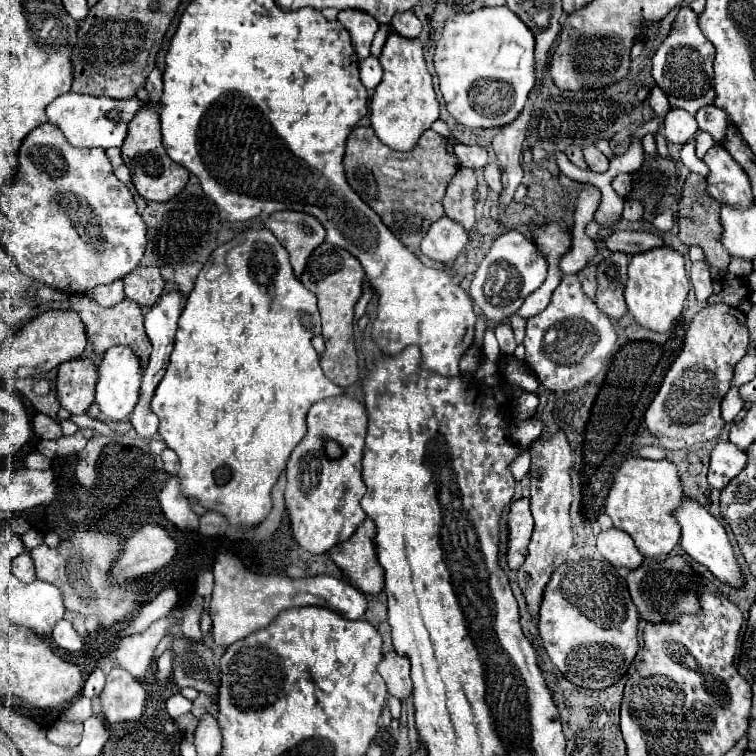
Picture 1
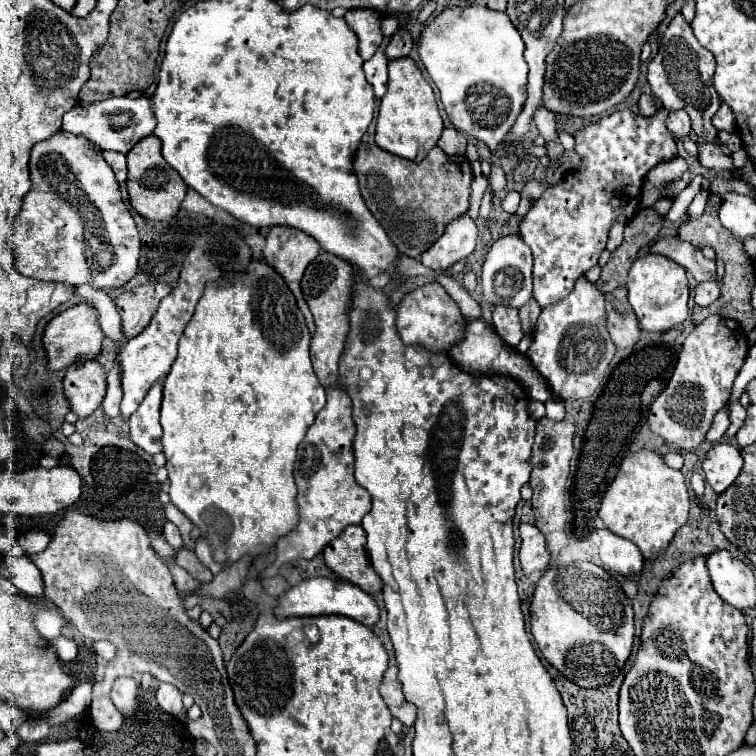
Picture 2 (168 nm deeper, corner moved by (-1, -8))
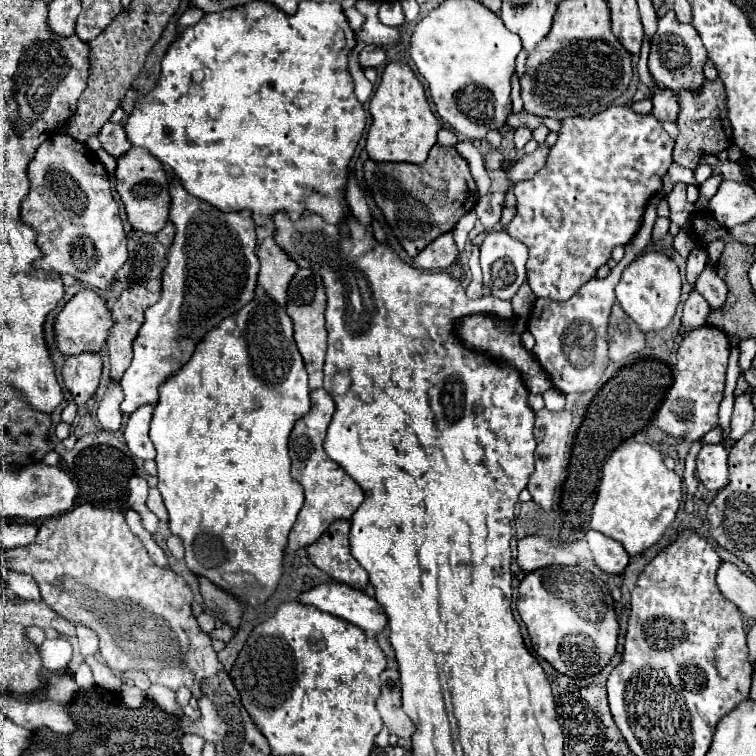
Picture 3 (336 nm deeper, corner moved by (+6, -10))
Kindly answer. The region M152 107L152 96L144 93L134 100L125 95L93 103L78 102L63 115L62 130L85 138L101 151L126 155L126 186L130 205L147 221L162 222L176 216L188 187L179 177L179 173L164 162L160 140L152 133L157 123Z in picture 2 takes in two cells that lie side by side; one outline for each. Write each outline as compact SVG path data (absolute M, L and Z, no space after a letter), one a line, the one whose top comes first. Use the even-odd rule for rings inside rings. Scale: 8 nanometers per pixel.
M128 96L111 97L93 103L81 103L71 108L62 117L62 130L75 134L98 146L101 151L112 151L127 155L127 152L139 142L150 136L157 123L157 117L152 110L152 96L134 99Z
M151 133L150 136L139 140L126 155L127 180L126 186L129 191L131 206L144 219L162 222L176 216L187 194L187 184L179 177L176 170L171 169L164 162L162 145L159 138Z

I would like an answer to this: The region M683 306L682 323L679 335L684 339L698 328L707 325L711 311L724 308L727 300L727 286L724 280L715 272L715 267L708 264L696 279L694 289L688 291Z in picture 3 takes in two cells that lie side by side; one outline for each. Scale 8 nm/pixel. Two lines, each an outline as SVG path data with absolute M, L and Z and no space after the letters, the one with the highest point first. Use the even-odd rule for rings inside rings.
M712 264L704 267L704 271L696 279L694 290L704 297L711 311L724 308L727 300L727 286L715 272Z
M696 290L688 291L688 296L683 306L682 323L680 324L679 335L684 339L687 334L691 334L698 328L707 325L707 318L711 310L708 302Z

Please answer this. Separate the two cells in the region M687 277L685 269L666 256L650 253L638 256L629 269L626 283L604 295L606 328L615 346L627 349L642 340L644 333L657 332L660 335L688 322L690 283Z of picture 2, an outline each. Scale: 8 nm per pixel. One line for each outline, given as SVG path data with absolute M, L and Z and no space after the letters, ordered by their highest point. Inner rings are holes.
M659 254L640 255L633 262L628 272L626 285L628 288L628 301L635 311L640 330L643 333L657 332L660 335L669 328L680 327L682 323L688 322L689 299L688 274L685 269L673 260L660 256Z
M626 284L615 287L604 295L606 309L606 328L617 348L633 346L642 340L644 333L640 330L635 311L628 301Z

